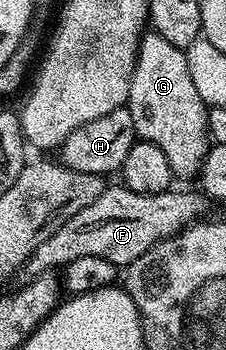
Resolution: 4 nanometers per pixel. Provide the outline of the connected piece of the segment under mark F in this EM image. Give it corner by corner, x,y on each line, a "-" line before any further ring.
122,184
108,185
89,208
81,208
77,216
65,220
49,240
35,249
23,266
22,277
27,280
39,278
68,266
80,256
101,256
117,268
126,268
149,252
149,248
187,229
202,215
199,213
209,205
208,199
202,193
194,193
182,194
178,188
172,188
160,194
142,194

